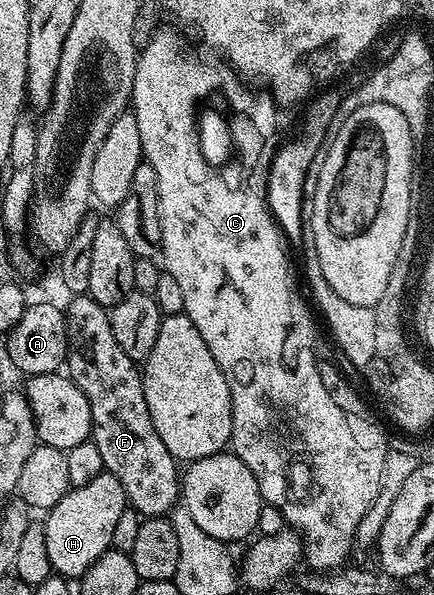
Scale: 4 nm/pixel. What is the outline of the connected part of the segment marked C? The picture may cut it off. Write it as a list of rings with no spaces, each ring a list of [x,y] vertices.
[[[163,29],[160,33],[153,34],[148,39],[147,46],[144,49],[142,46],[137,53],[130,108],[137,119],[137,131],[141,131],[144,162],[151,165],[153,171],[157,171],[159,222],[161,223],[161,243],[163,244],[161,265],[165,272],[173,275],[173,279],[177,279],[177,284],[181,287],[181,296],[185,298],[183,312],[195,324],[197,331],[201,331],[201,339],[205,339],[213,359],[217,359],[217,363],[229,383],[229,395],[231,396],[230,448],[235,456],[241,459],[241,463],[245,463],[245,467],[249,467],[249,471],[253,471],[264,502],[277,507],[277,511],[281,511],[284,522],[301,534],[303,538],[303,561],[305,565],[308,565],[306,568],[311,571],[334,571],[348,564],[349,559],[347,559],[347,556],[352,556],[353,553],[357,523],[361,523],[365,511],[369,511],[373,499],[377,499],[377,491],[381,491],[381,471],[385,471],[385,455],[389,448],[389,442],[387,442],[386,435],[373,422],[367,421],[366,416],[349,415],[345,411],[341,411],[341,407],[337,407],[337,403],[333,403],[333,399],[329,399],[329,391],[325,391],[325,387],[321,383],[319,365],[317,360],[315,361],[314,351],[311,350],[311,313],[307,310],[302,295],[299,294],[299,285],[295,282],[295,273],[291,270],[291,257],[287,254],[289,252],[287,239],[280,231],[275,216],[271,214],[271,208],[268,207],[265,197],[262,199],[257,199],[253,195],[243,195],[241,197],[241,195],[235,195],[235,187],[225,187],[223,189],[223,183],[232,180],[229,171],[225,171],[225,164],[221,166],[221,171],[219,171],[217,163],[211,161],[213,153],[205,151],[205,149],[211,147],[213,139],[203,137],[203,135],[227,135],[235,145],[235,133],[229,127],[229,121],[227,123],[225,123],[225,119],[219,121],[219,115],[217,115],[215,109],[205,109],[203,107],[203,97],[205,97],[209,81],[211,81],[211,87],[221,87],[221,81],[233,81],[233,75],[235,74],[235,70],[230,65],[219,59],[214,60],[202,61],[197,54],[190,53],[183,46],[182,39],[171,29]]]

